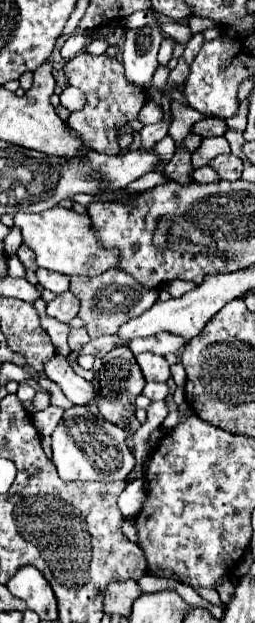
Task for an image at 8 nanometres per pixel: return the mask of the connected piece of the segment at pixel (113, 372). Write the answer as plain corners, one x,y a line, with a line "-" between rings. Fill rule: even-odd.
117,347
109,351
103,357
103,367
99,369
99,395
97,395
99,415
109,423
127,429
127,425
135,415
135,399
141,395
143,385
145,385
145,377
135,361
135,355
127,347

